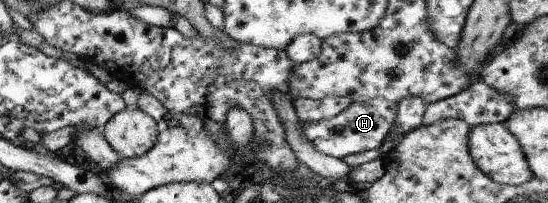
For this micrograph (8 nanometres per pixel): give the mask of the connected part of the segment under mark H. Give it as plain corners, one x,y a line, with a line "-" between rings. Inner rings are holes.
375,97
363,102
353,102
347,110
340,112
337,116
304,124
302,129
315,149
336,159
342,159
355,153
379,149
394,126
397,111
398,104
393,104
393,102
381,97

